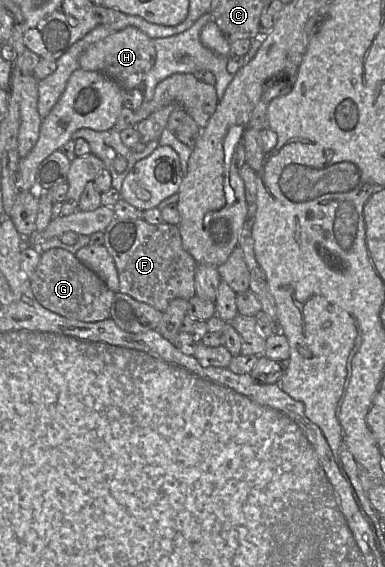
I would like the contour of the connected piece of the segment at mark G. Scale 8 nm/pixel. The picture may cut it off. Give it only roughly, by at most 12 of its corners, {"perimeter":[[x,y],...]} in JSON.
{"perimeter":[[71,252],[41,253],[30,277],[47,310],[110,317],[115,292]]}

